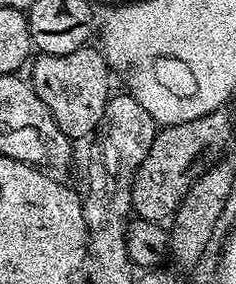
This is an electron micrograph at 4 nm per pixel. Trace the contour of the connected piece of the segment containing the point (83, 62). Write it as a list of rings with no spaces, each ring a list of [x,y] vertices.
[[[85,46],[70,50],[70,54],[40,54],[31,61],[31,68],[32,88],[38,98],[46,102],[50,114],[54,114],[54,122],[58,122],[58,126],[68,135],[69,140],[79,142],[83,136],[91,137],[102,122],[102,114],[110,99],[110,69],[104,61],[103,51],[96,46]]]

